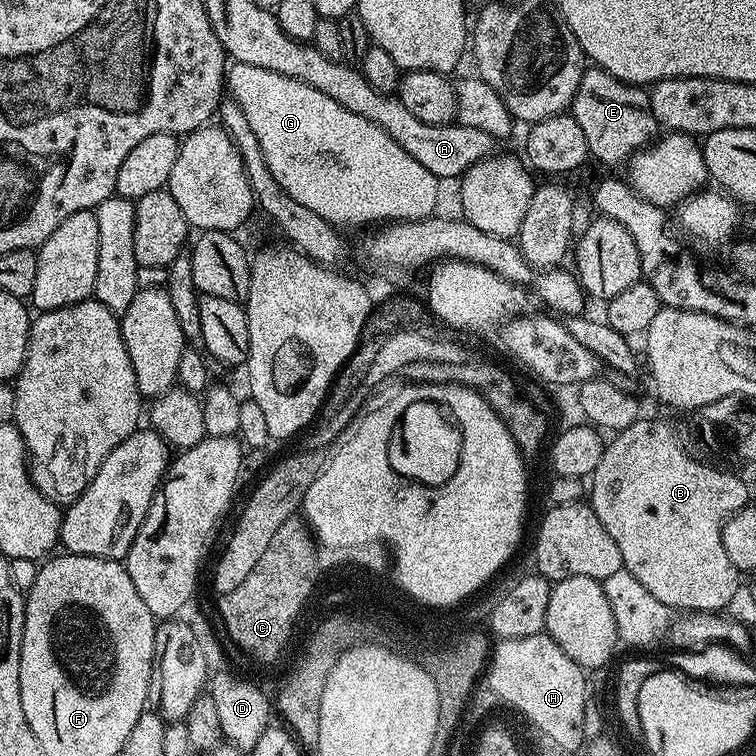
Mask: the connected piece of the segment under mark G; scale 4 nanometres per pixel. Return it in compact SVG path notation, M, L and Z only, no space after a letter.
M232 62L226 68L226 92L238 102L242 114L246 114L250 130L254 130L258 138L258 146L262 146L262 158L266 158L266 166L270 166L270 174L274 174L278 186L282 186L294 202L302 202L306 210L314 210L314 214L326 218L328 224L340 230L364 228L367 224L384 226L389 222L427 220L435 213L432 211L440 200L442 187L440 177L430 174L422 162L414 162L382 126L370 122L370 118L362 118L362 114L354 114L354 110L346 110L346 106L338 106L338 102L322 94L322 90L286 78L286 74L262 70L262 66Z

